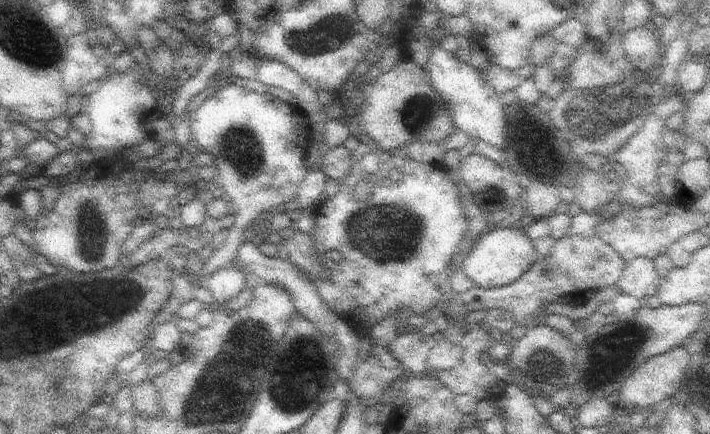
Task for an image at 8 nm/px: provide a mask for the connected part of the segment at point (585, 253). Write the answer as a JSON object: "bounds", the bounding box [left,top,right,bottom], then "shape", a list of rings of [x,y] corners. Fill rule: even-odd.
{"bounds":[459,234,627,330],"shape":[[[569,234],[555,242],[549,256],[539,256],[535,260],[535,264],[527,270],[527,274],[523,274],[513,284],[495,288],[495,290],[473,286],[459,296],[469,312],[471,310],[487,312],[489,308],[497,308],[499,312],[507,310],[509,312],[507,316],[511,316],[515,324],[531,330],[535,326],[547,324],[547,318],[549,318],[549,314],[545,314],[547,304],[551,304],[551,302],[559,302],[559,304],[587,302],[587,300],[583,300],[583,298],[587,298],[587,294],[591,296],[593,292],[599,292],[607,286],[617,286],[623,276],[625,266],[627,266],[625,258],[621,258],[621,254],[611,244],[607,244],[603,238],[599,238],[595,234],[591,238]]]}

